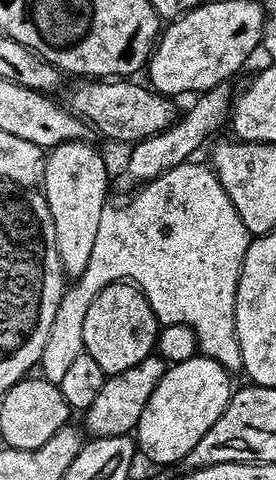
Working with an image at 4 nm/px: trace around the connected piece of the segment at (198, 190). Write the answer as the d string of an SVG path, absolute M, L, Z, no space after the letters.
M188 162L177 166L173 170L169 170L165 174L161 174L157 178L153 178L149 183L142 185L124 204L108 203L101 214L101 223L97 225L97 239L93 241L93 254L89 254L89 266L85 266L85 270L74 281L75 284L64 291L61 302L57 308L57 315L53 318L53 330L49 330L49 338L45 338L45 350L41 350L41 358L39 363L45 370L45 380L50 384L59 384L61 377L69 370L69 366L77 359L77 354L81 354L83 350L83 319L89 310L89 306L93 302L93 298L105 286L110 284L118 284L123 281L130 282L147 297L147 301L151 303L151 309L155 311L155 319L160 325L164 324L184 324L194 329L199 338L199 351L202 355L213 358L217 362L221 362L228 372L235 374L243 367L243 359L241 358L241 342L237 342L237 322L235 321L235 303L237 302L237 286L239 285L239 272L243 269L243 259L247 253L249 243L249 233L245 222L237 214L237 210L233 206L233 202L229 198L229 194L225 194L225 190L221 186L221 182L216 178L214 171L206 163L195 164L196 162Z

